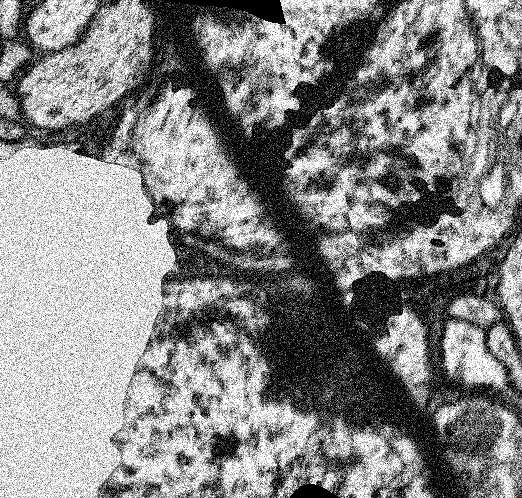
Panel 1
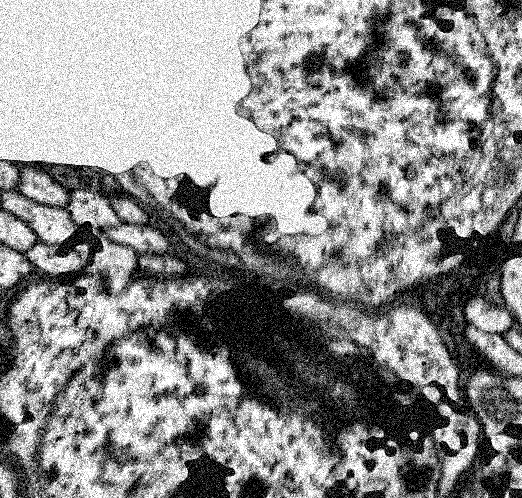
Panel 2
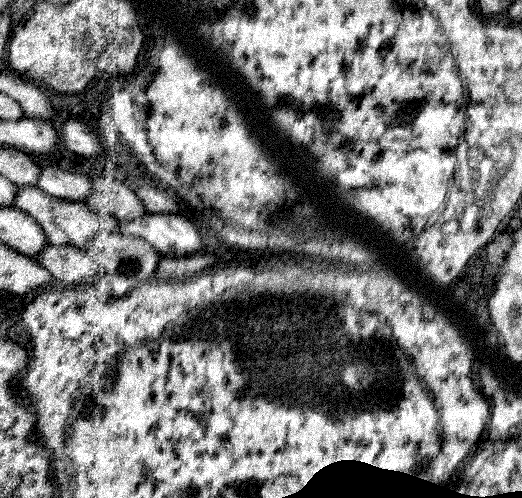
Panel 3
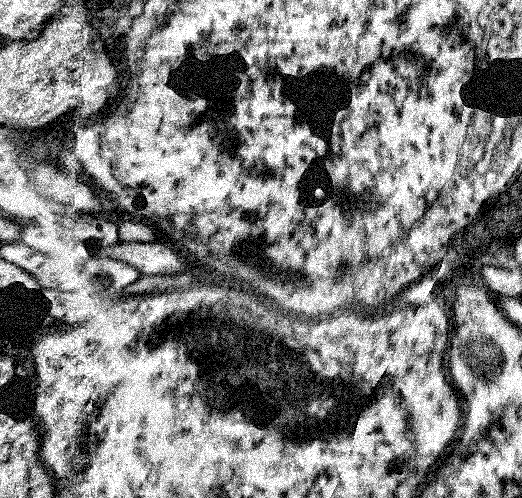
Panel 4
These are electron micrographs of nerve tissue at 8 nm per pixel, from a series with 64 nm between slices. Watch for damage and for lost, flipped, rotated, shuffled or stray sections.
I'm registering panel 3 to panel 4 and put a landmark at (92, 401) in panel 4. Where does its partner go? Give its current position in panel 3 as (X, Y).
(98, 372)

